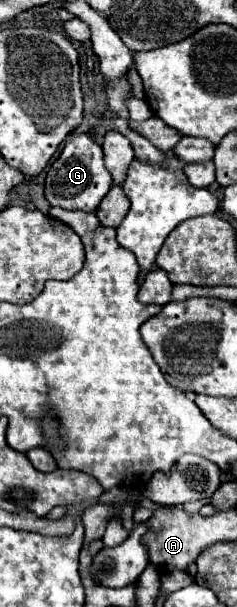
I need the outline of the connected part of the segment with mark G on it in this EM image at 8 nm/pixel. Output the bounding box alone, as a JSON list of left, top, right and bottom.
[45,135,113,211]

